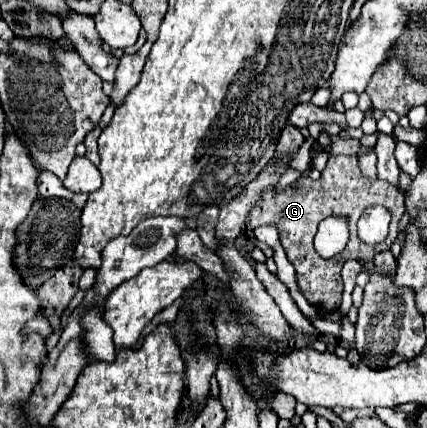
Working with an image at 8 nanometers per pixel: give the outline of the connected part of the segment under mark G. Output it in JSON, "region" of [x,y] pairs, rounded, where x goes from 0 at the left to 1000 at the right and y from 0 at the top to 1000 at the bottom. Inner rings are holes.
{"region":[[[770,364],[766,393],[752,402],[747,421],[698,421],[658,446],[646,446],[646,435],[625,439],[616,472],[607,472],[588,500],[583,500],[583,523],[588,533],[616,528],[616,523],[649,523],[653,528],[653,561],[658,575],[667,579],[667,593],[677,612],[691,621],[691,650],[696,668],[719,696],[719,706],[738,720],[761,720],[766,729],[789,724],[799,715],[799,687],[803,687],[803,654],[799,654],[799,626],[813,607],[845,607],[845,612],[869,612],[878,593],[911,584],[916,570],[930,561],[934,547],[934,514],[948,500],[948,458],[934,449],[930,435],[911,425],[859,425],[836,388],[831,364]],[[892,477],[916,495],[916,533],[911,533],[911,556],[897,570],[883,575],[859,575],[841,561],[836,551],[836,514],[845,500],[864,486]],[[775,500],[799,500],[817,505],[817,528],[822,528],[822,556],[808,575],[808,584],[785,598],[785,603],[752,603],[738,579],[733,579],[733,551],[742,542],[747,514],[775,505]]]}

